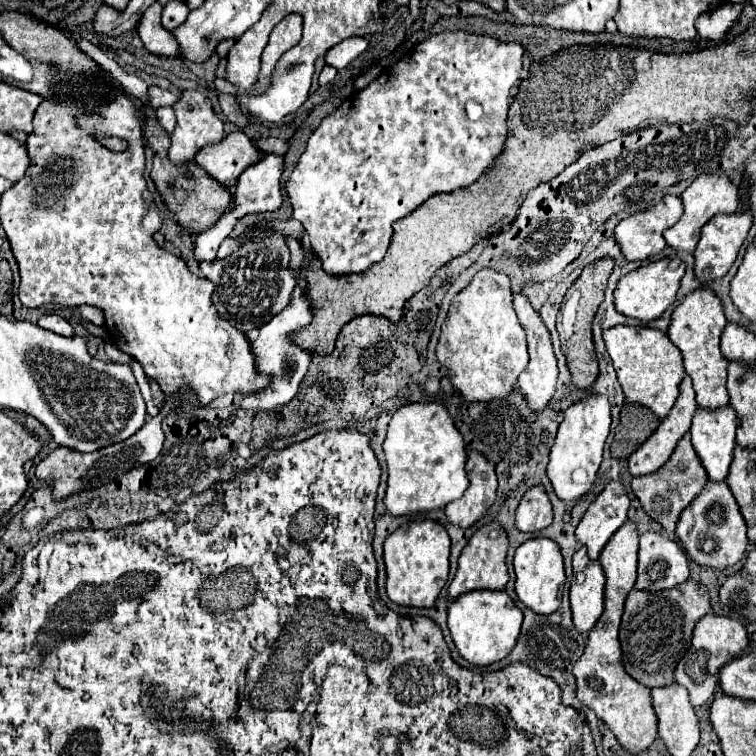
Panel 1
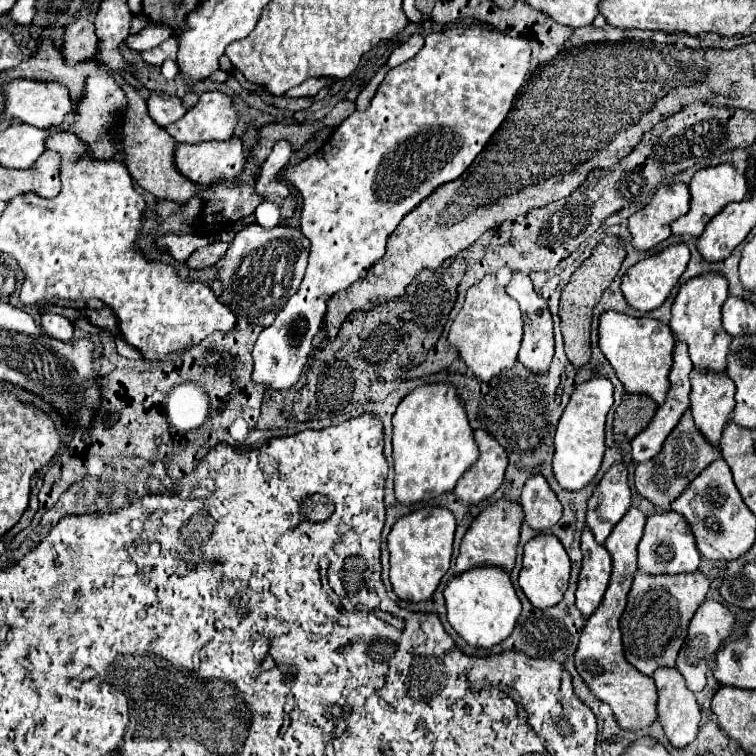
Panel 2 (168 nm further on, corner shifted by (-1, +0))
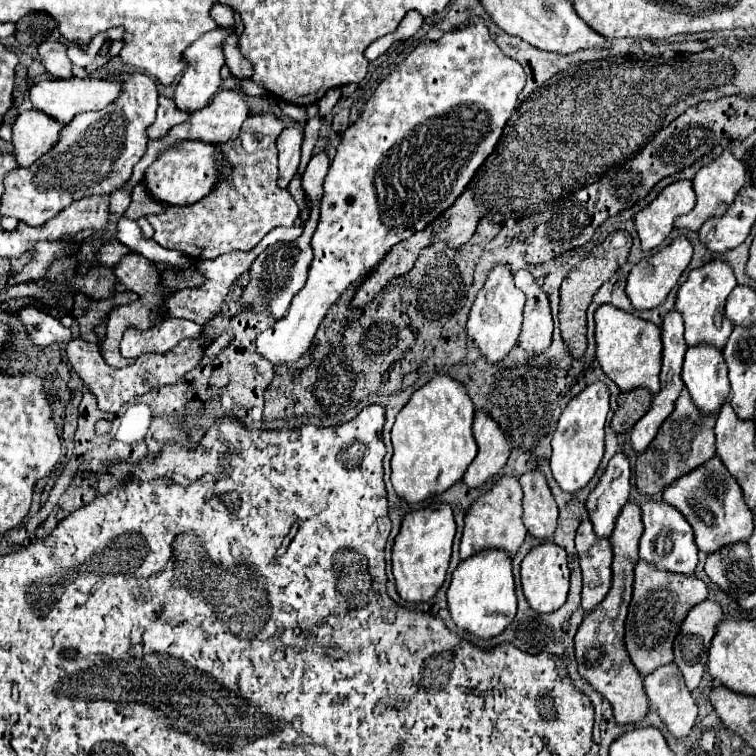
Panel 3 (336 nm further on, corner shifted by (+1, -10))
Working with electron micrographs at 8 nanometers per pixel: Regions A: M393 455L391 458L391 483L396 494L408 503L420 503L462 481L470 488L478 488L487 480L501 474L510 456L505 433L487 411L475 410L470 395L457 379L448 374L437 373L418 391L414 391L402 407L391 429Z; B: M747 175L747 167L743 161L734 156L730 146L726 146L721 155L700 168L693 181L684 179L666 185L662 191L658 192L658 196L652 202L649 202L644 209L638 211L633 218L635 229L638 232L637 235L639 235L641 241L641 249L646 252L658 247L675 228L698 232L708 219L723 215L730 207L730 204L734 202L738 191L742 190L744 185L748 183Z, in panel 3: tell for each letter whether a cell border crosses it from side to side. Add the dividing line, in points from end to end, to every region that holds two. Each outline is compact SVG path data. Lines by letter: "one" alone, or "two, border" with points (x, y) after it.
A: two, border (475, 410), (472, 420), (472, 433), (477, 452), (465, 468), (462, 480)
B: two, border (693, 181), (695, 203), (689, 211), (674, 220), (675, 227)

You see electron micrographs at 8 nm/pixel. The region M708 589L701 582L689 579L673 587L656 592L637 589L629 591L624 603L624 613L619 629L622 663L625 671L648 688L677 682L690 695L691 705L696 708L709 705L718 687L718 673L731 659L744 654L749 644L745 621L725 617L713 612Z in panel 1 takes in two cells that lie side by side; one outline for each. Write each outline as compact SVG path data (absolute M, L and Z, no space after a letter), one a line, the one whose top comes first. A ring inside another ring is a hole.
M693 579L656 592L634 586L624 603L618 633L625 671L648 688L674 683L677 662L691 646L693 629L701 617L713 611L711 607L708 589Z
M712 611L697 621L693 629L691 646L677 662L674 671L674 682L687 689L694 708L711 703L718 687L718 673L721 667L731 659L744 654L748 644L748 634L743 619L736 620Z

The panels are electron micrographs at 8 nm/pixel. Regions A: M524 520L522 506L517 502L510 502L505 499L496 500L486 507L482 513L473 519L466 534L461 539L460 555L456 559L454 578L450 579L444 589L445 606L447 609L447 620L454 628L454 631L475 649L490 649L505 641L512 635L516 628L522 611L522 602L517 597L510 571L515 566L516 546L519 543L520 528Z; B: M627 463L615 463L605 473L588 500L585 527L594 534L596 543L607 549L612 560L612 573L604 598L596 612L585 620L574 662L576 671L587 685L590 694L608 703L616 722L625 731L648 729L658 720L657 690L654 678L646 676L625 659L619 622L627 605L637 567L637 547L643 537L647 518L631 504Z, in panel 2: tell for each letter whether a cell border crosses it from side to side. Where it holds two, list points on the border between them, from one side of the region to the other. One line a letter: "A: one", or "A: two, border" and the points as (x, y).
A: two, border (509, 572), (497, 566), (478, 566), (454, 576)
B: two, border (631, 504), (611, 529), (603, 544)

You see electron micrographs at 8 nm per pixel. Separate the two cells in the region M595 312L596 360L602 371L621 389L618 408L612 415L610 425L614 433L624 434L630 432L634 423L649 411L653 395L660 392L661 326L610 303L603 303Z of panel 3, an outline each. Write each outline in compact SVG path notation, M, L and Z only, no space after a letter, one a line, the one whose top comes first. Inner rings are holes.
M603 303L595 312L595 355L602 371L621 389L621 392L631 391L635 387L646 387L653 395L658 394L663 349L661 326L618 309L610 303Z
M635 387L631 391L621 392L618 396L616 412L612 415L612 429L616 434L630 432L634 423L650 409L652 392L646 387Z

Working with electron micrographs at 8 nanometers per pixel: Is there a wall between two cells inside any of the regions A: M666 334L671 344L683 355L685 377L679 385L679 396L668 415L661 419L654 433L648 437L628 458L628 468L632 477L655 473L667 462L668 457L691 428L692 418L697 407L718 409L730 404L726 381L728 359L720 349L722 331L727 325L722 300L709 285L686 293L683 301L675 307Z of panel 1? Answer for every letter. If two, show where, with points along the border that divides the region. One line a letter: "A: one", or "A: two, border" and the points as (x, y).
A: two, border (686, 375), (691, 379), (695, 402), (698, 406)

